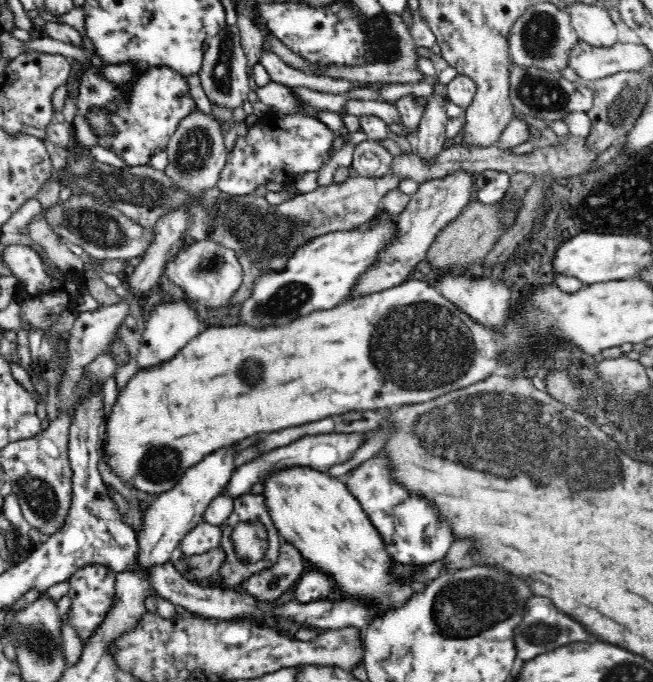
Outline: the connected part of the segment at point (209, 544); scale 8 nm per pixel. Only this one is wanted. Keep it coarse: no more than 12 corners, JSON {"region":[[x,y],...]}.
{"region":[[202,521],[180,541],[184,556],[220,546],[222,529]]}

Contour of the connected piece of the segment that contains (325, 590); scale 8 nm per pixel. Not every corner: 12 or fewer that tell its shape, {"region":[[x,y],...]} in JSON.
{"region":[[310,568],[294,594],[301,603],[316,602],[334,590],[332,577]]}

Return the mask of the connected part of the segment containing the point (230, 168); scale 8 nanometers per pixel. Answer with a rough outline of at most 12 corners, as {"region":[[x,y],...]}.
{"region":[[310,115],[256,119],[215,188],[244,197],[331,159],[334,132]]}

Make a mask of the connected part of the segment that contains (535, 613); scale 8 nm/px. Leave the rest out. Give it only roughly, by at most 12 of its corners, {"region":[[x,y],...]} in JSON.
{"region":[[532,596],[515,629],[517,657],[534,660],[590,632]]}

